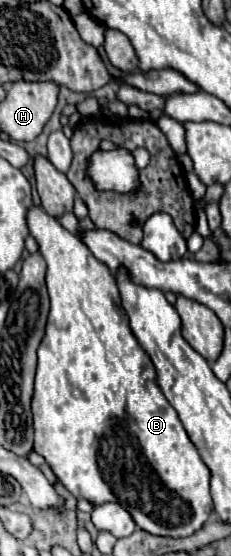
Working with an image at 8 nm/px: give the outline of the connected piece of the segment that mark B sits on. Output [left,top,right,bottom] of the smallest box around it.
[26,206,214,538]

